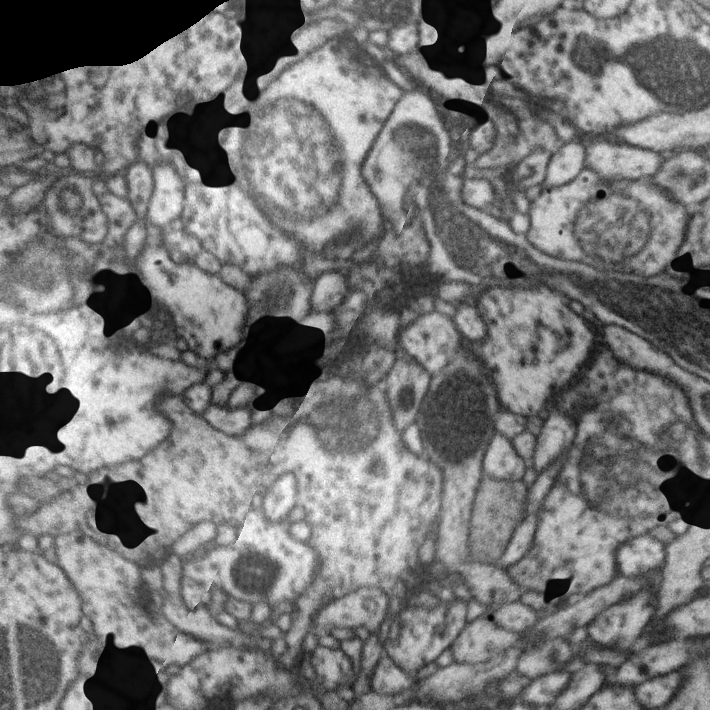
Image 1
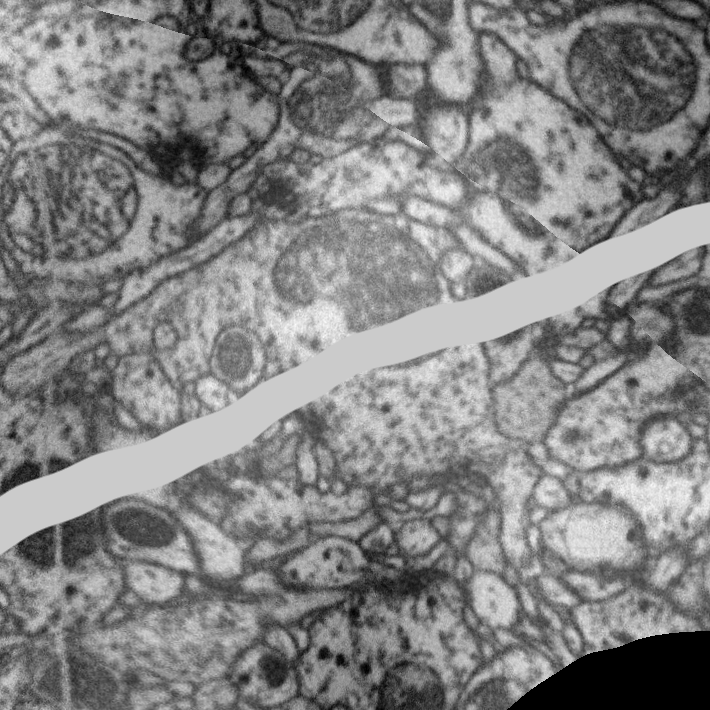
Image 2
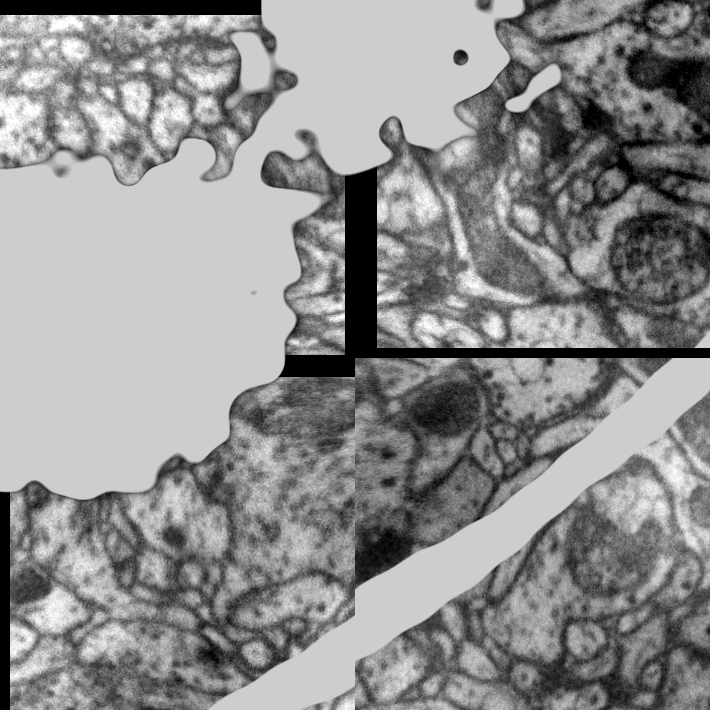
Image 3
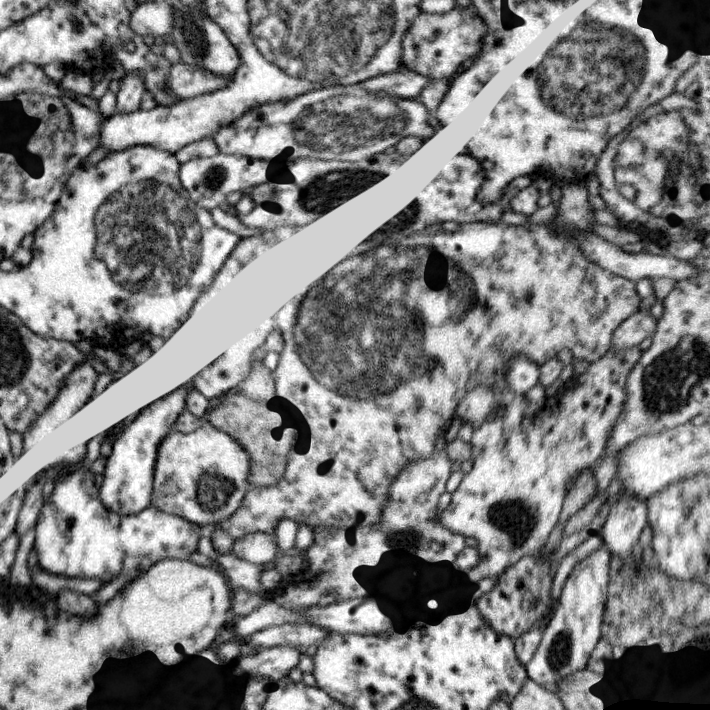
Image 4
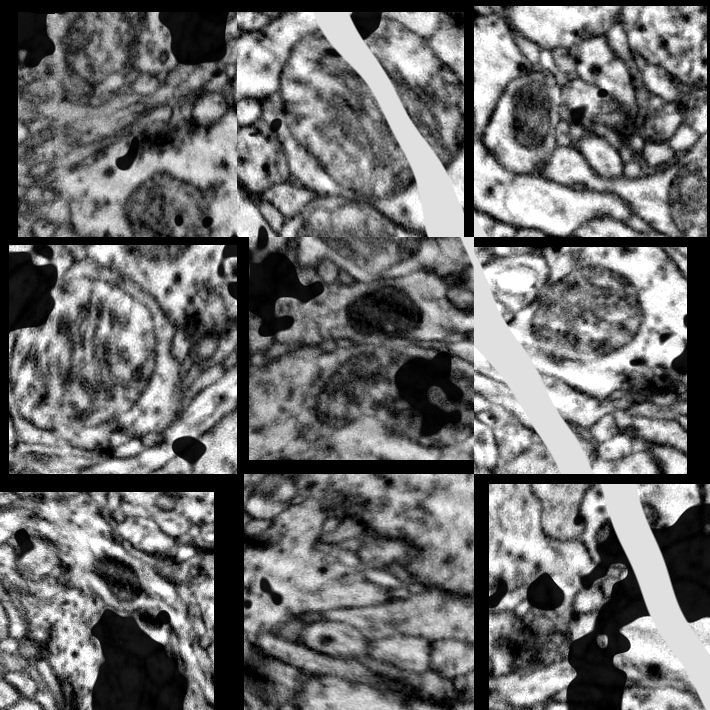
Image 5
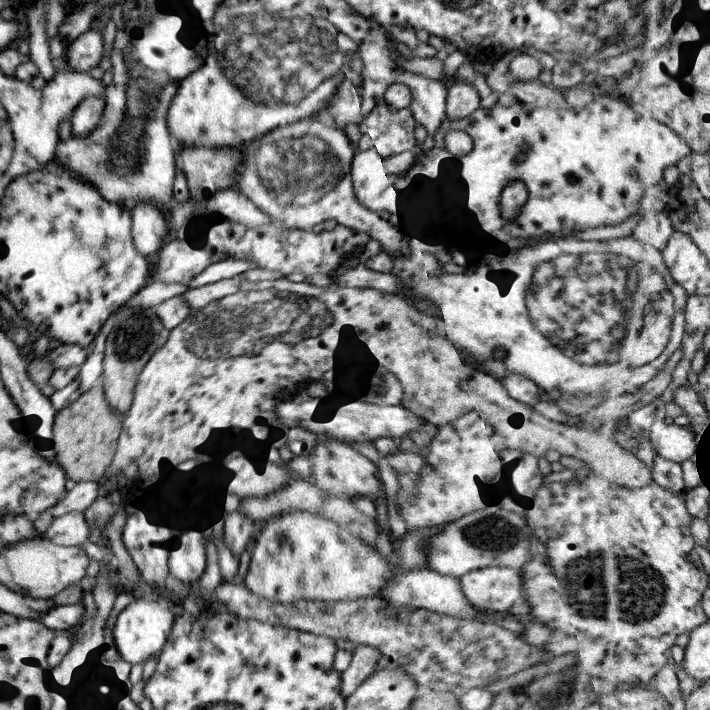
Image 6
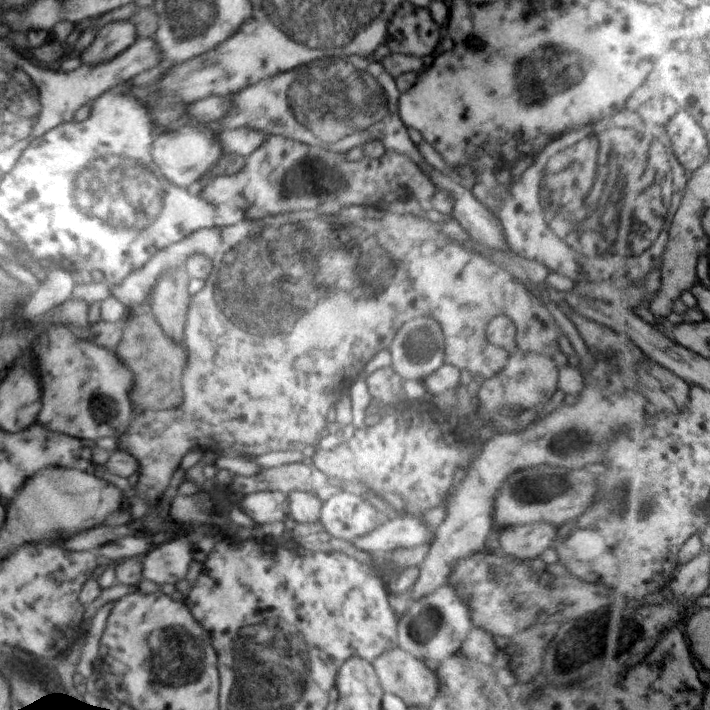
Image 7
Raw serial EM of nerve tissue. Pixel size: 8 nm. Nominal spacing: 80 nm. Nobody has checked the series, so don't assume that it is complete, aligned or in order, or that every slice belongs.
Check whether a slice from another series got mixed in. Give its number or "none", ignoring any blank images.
none

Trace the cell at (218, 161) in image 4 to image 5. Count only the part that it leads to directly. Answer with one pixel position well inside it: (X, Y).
(517, 280)

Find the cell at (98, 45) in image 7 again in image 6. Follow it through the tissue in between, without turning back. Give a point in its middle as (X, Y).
(83, 54)

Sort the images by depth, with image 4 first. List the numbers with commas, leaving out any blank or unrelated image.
4, 5, 7, 2, 6, 3, 1

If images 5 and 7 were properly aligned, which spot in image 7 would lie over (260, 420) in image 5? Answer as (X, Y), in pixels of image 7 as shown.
(447, 275)

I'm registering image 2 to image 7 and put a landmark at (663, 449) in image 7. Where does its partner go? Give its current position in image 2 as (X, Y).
(20, 439)

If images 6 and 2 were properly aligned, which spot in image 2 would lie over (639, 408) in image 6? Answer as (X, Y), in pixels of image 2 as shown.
(27, 300)

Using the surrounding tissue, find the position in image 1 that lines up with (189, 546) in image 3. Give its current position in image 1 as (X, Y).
(267, 582)

